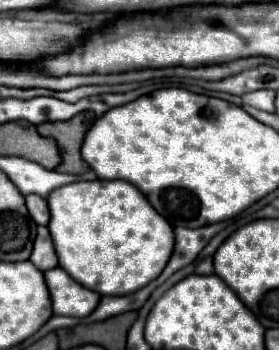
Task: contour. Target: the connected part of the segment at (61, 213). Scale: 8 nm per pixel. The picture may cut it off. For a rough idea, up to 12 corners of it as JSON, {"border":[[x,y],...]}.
{"border":[[127,181],[47,197],[59,265],[99,295],[157,279],[173,227]]}

